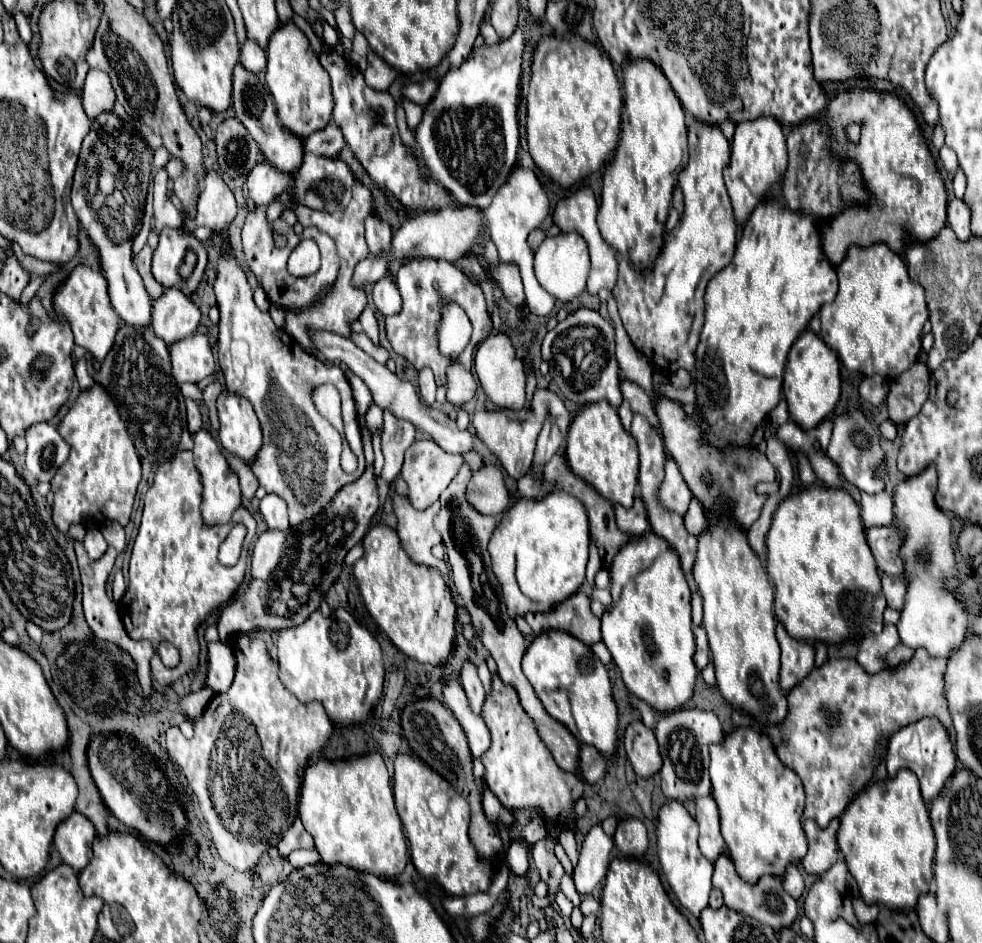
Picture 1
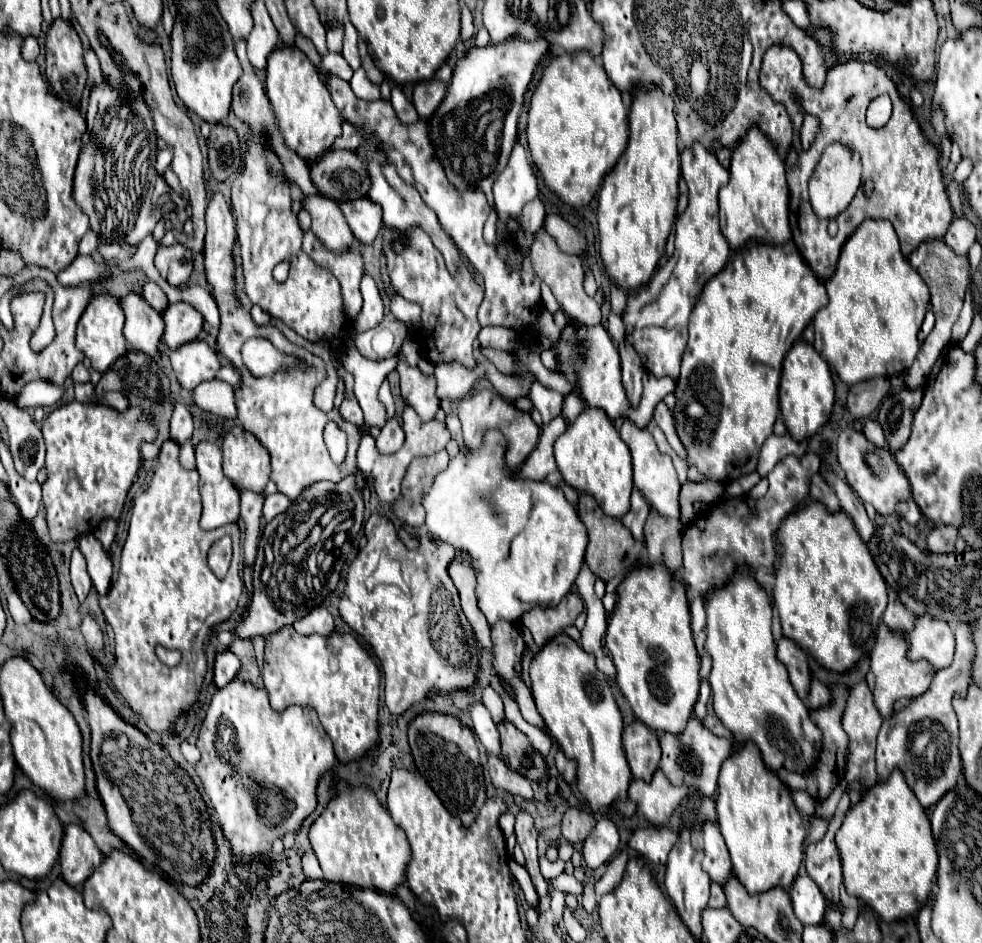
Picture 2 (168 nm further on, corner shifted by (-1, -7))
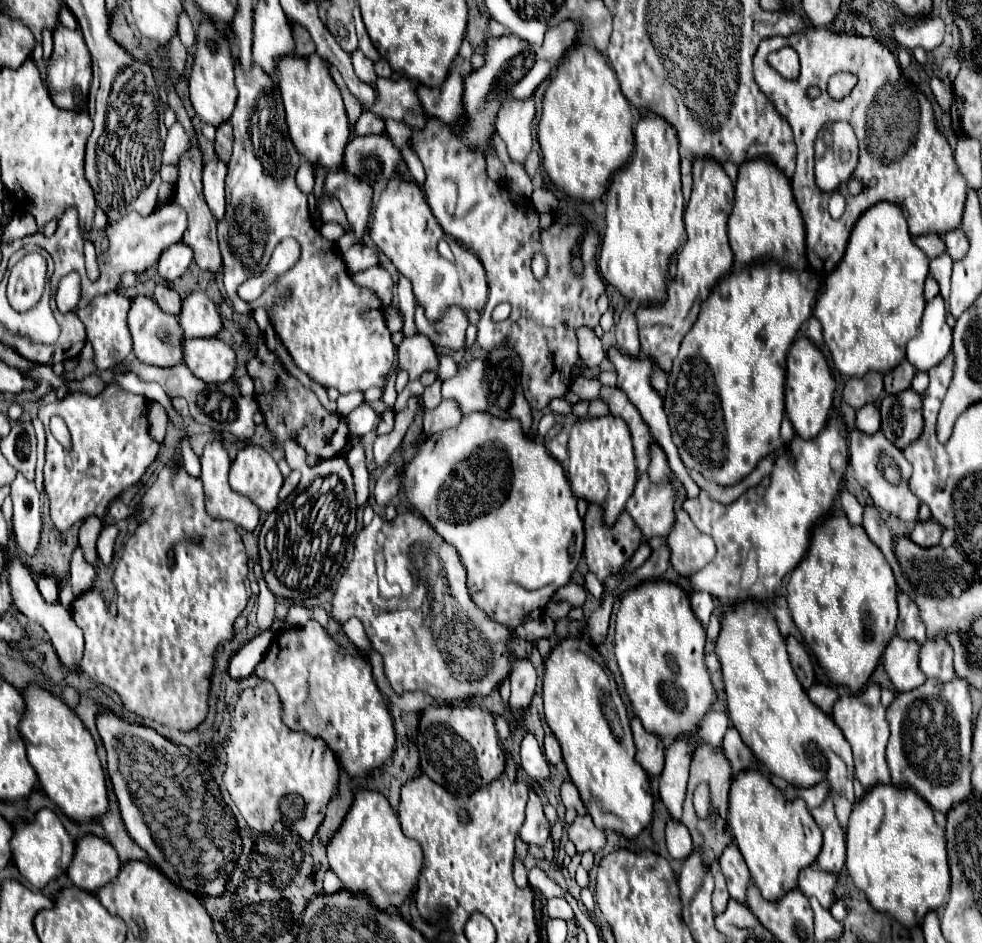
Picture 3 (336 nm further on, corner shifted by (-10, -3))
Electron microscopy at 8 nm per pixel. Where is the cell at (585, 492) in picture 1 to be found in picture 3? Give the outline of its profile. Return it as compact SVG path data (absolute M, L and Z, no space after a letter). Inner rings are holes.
M588 505L588 511L584 515L584 557L586 557L586 565L588 569L600 579L600 583L604 583L610 575L616 575L622 571L622 567L630 561L630 555L634 555L634 551L638 549L638 545L642 543L642 533L640 529L634 525L632 517L622 511L616 525L606 527L602 521L602 511L598 505Z

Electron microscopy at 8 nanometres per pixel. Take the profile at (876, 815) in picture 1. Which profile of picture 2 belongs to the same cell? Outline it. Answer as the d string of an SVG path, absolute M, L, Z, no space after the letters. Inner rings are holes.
M899 769L891 773L889 781L879 781L851 807L835 841L843 863L847 893L873 907L883 921L915 915L931 895L938 870L931 823Z

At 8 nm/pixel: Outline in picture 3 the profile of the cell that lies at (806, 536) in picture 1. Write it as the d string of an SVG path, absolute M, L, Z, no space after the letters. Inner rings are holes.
M844 513L828 517L814 531L806 557L792 571L786 585L788 609L792 613L792 619L802 639L816 655L818 665L824 669L824 673L832 683L846 685L852 691L858 691L868 681L888 641L896 633L896 619L898 619L896 595L898 595L898 587L892 575L892 567L886 561L884 553L868 539L866 531L860 525L852 527Z

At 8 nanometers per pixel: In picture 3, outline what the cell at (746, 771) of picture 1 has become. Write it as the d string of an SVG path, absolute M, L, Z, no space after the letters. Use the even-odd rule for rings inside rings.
M748 769L732 779L728 829L734 835L734 843L738 845L740 853L744 855L752 881L762 891L762 897L766 897L768 901L780 901L788 891L796 889L798 873L816 861L822 847L822 831L818 829L816 821L810 817L806 803L802 799L786 801L784 795L770 783L770 779L762 769Z

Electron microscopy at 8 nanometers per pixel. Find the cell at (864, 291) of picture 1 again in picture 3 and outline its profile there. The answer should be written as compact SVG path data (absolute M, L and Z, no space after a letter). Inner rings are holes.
M882 201L858 217L846 253L828 275L826 291L814 307L840 373L848 377L864 377L868 371L888 373L906 359L906 341L918 333L922 321L928 261L914 245L898 205Z

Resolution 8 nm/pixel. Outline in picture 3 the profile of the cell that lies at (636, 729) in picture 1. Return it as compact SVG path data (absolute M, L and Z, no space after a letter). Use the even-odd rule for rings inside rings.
M638 717L632 719L632 733L634 733L634 743L636 743L636 759L638 763L646 769L650 777L660 777L662 767L664 767L664 745L660 737L654 733L648 733Z

